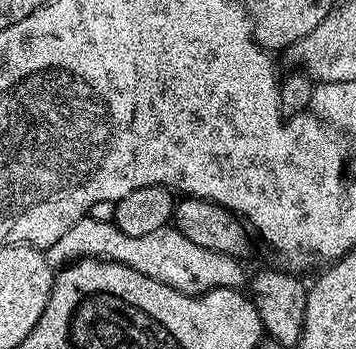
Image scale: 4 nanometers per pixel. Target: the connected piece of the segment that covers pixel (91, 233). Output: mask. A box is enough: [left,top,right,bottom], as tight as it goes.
[44,216,248,296]

